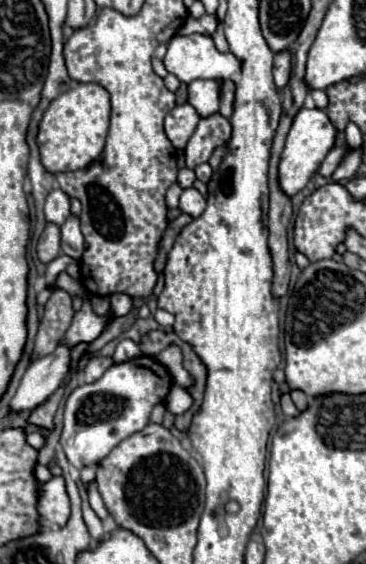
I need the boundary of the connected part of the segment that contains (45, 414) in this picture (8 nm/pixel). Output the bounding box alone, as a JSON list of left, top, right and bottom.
[31,380,67,430]

